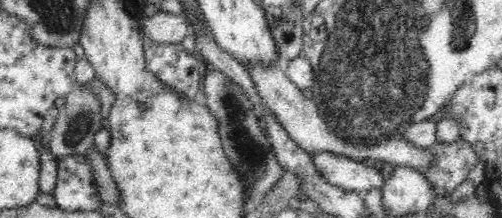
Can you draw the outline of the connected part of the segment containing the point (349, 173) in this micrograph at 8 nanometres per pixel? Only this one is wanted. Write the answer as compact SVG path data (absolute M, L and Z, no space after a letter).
M329 151L311 153L311 158L317 171L331 185L358 193L366 193L375 187L382 189L385 185L379 169L369 167L362 161Z

